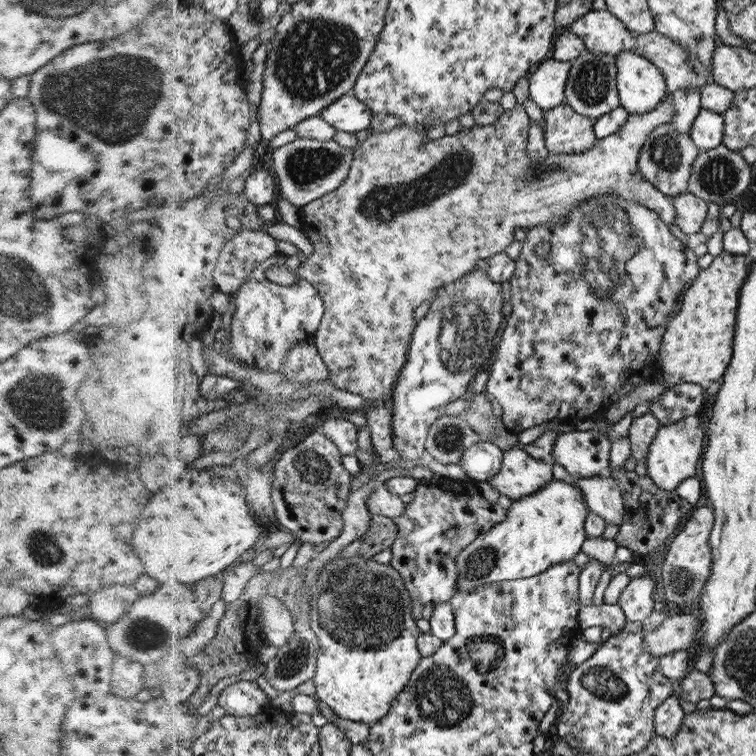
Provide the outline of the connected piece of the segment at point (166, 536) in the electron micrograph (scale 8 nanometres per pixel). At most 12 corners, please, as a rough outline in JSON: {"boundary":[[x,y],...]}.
{"boundary":[[198,470],[146,504],[148,576],[218,576],[264,540],[244,479]]}

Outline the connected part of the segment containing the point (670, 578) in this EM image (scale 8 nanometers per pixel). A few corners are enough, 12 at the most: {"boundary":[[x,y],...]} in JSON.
{"boundary":[[698,508],[662,564],[667,601],[696,602],[714,564],[714,509]]}

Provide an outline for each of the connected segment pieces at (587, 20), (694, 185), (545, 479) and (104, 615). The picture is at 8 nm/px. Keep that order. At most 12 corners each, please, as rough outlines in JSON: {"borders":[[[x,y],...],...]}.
{"borders":[[[607,9],[567,29],[596,55],[635,49],[637,34]],[[701,151],[687,192],[720,207],[752,180],[740,152]],[[522,446],[503,451],[488,482],[512,501],[552,481],[552,462]],[[109,586],[89,597],[90,620],[115,623],[139,597],[134,586]]]}

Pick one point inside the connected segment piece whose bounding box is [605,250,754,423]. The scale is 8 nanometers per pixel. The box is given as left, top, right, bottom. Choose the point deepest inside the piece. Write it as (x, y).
(698, 341)

